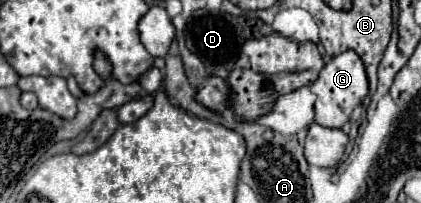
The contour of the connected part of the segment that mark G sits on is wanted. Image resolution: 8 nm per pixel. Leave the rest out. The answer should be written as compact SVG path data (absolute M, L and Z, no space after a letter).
M344 51L342 55L336 55L322 67L318 79L310 85L310 91L316 95L314 123L322 127L340 129L350 119L354 107L360 105L362 99L368 95L368 79L366 79L362 61L354 51Z

